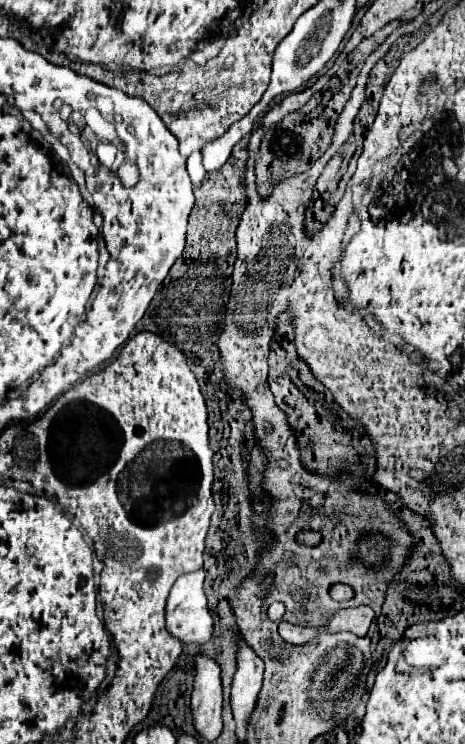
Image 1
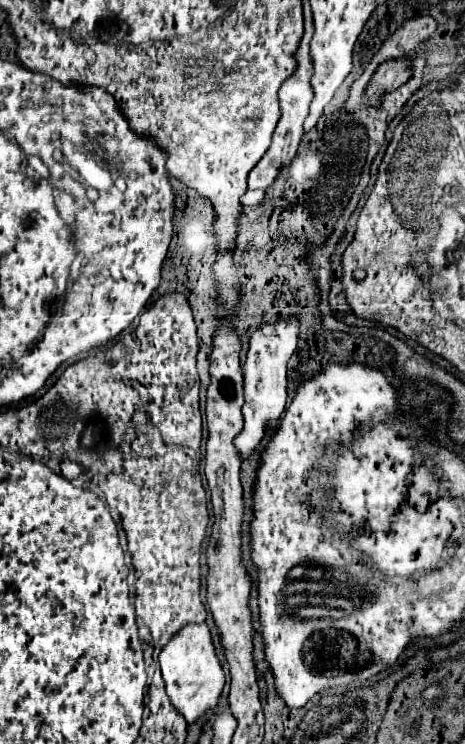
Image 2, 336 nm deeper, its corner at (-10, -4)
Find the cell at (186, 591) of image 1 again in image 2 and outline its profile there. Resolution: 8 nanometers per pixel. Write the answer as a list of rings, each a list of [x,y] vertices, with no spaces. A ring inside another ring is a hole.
[[[187,624],[161,652],[159,656],[167,696],[173,708],[185,718],[187,726],[191,726],[199,716],[207,710],[217,708],[219,696],[225,686],[225,674],[221,670],[219,658],[213,648],[211,632],[207,624]]]

